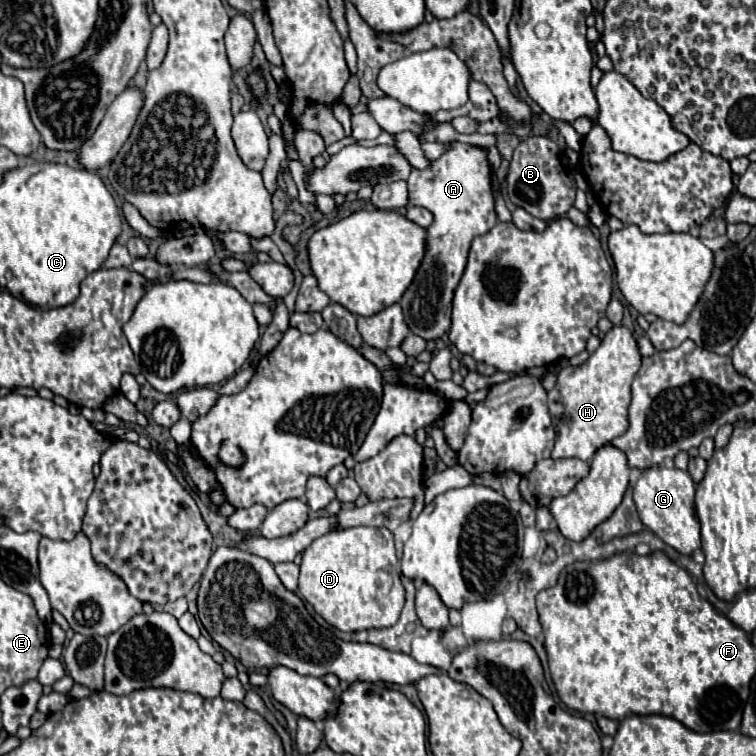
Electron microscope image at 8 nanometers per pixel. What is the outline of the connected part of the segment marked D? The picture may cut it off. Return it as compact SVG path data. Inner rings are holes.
M357 526L319 536L303 552L299 592L325 622L341 632L393 626L405 604L393 534L387 528Z

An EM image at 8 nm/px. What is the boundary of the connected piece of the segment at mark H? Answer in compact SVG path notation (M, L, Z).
M613 326L601 340L601 346L581 366L567 366L557 374L555 388L547 400L557 428L551 458L581 458L589 462L597 450L629 428L631 382L641 368L641 360L635 334L627 326Z

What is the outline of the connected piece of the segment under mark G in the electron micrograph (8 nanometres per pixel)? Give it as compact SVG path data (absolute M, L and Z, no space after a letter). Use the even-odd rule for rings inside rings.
M653 466L643 470L641 478L633 488L633 500L637 504L641 522L665 544L687 556L701 548L701 524L695 514L695 482L687 472L665 466Z

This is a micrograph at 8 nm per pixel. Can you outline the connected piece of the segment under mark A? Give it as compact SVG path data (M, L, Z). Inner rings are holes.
M453 142L451 150L439 160L425 170L413 170L407 180L409 206L423 206L435 216L433 224L427 228L425 260L399 302L407 328L425 342L439 340L451 328L453 292L465 272L471 242L497 224L489 174L491 170L483 148Z

